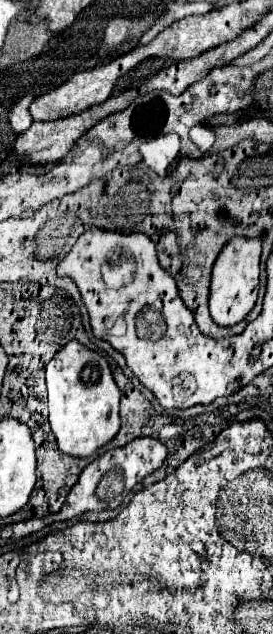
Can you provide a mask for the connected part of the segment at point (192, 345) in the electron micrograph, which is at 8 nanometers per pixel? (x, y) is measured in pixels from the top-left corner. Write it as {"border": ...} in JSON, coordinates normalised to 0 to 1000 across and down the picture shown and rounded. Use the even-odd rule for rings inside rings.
{"border":[[[341,358],[311,364],[297,377],[282,377],[253,402],[209,418],[209,431],[260,437],[282,446],[333,500],[348,532],[414,544],[414,550],[465,566],[465,579],[575,626],[597,645],[685,645],[700,636],[773,636],[788,623],[817,617],[817,610],[846,610],[846,598],[861,598],[861,585],[875,585],[875,573],[890,573],[890,535],[941,535],[941,525],[912,528],[912,522],[832,535],[744,528],[707,506],[707,494],[678,484],[641,440],[582,418],[560,380],[524,368],[443,371]],[[436,393],[495,409],[502,424],[473,450],[451,450],[443,456],[399,456],[377,443],[370,418],[392,412],[399,399]],[[524,484],[582,487],[604,497],[612,528],[597,535],[502,535],[495,500]],[[641,598],[670,598],[670,610],[641,610]]]}

